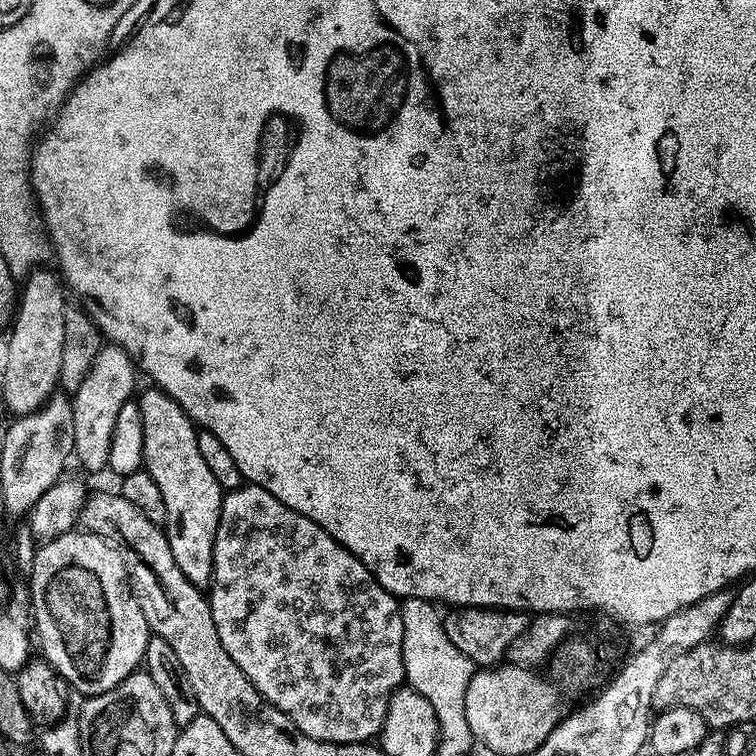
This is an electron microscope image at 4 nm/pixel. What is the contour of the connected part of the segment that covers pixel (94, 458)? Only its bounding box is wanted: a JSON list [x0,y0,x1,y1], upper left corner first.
[71,343,137,472]

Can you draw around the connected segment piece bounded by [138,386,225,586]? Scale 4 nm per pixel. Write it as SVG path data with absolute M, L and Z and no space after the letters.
M148 386L142 392L139 393L138 403L142 410L143 471L148 472L158 490L162 490L162 499L166 502L170 554L174 554L178 570L182 570L190 582L204 586L212 578L214 538L225 493L218 486L214 474L210 474L202 454L198 454L198 429L182 406L155 386Z

